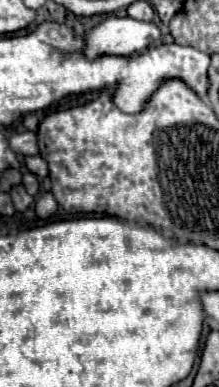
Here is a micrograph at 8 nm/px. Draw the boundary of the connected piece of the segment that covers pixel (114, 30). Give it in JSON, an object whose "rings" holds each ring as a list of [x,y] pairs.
{"rings":[[[107,17],[87,35],[85,55],[95,59],[97,55],[119,55],[127,57],[135,51],[147,49],[153,41],[161,37],[157,23],[153,21],[137,21],[131,17]]]}

